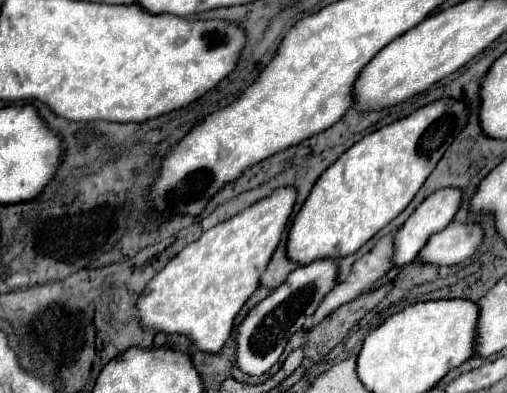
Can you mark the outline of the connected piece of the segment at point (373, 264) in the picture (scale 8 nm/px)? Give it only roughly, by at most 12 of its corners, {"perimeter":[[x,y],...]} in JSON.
{"perimeter":[[392,234],[354,262],[324,296],[306,328],[354,300],[390,270]]}

